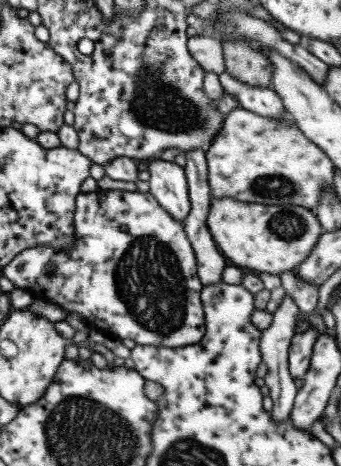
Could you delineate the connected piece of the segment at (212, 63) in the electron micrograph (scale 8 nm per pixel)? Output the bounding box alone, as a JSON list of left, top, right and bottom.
[187,35,225,75]

